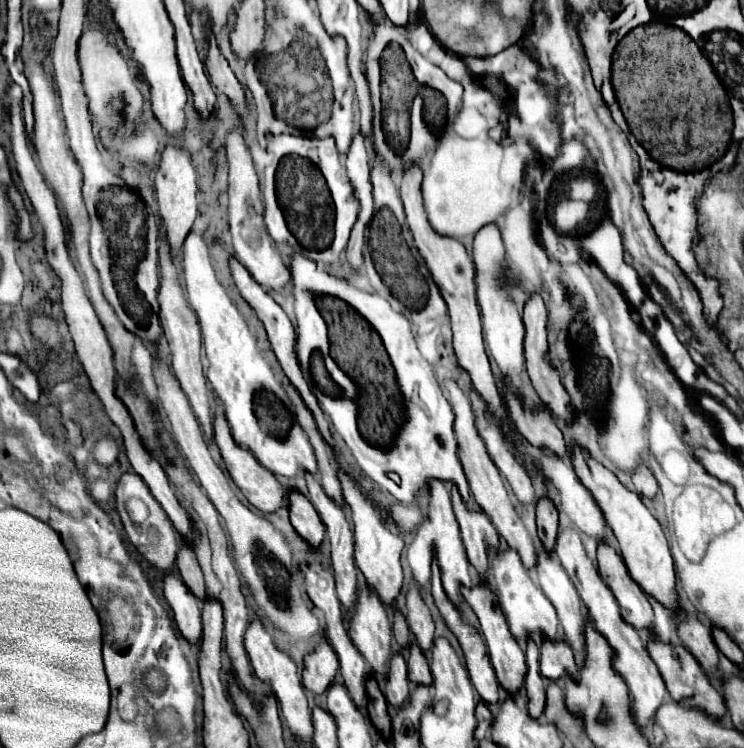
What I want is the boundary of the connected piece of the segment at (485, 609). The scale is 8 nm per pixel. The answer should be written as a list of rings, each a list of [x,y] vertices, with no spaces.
[[[473,587],[473,589],[461,589],[461,595],[465,597],[465,601],[471,605],[471,609],[475,611],[475,615],[479,617],[479,623],[481,623],[481,633],[483,633],[483,639],[485,639],[485,647],[487,647],[487,653],[489,653],[489,661],[491,661],[491,667],[495,671],[495,677],[499,681],[499,685],[509,693],[509,695],[515,695],[521,691],[523,687],[523,679],[525,679],[525,653],[521,651],[519,643],[513,639],[507,623],[505,623],[505,617],[497,611],[497,607],[493,605],[495,601],[495,593],[491,591],[491,587]]]

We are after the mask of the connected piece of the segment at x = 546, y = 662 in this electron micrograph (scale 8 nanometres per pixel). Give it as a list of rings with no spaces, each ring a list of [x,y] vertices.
[[[543,639],[539,661],[541,661],[541,675],[549,681],[559,681],[565,677],[571,677],[571,679],[579,677],[579,671],[573,659],[573,651],[563,641],[551,643]]]

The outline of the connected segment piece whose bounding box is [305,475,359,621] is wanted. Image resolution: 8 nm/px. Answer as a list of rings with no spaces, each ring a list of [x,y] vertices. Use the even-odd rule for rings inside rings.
[[[305,475],[307,479],[307,485],[309,485],[309,501],[313,503],[313,507],[317,509],[325,529],[327,529],[327,535],[329,535],[329,541],[331,541],[331,563],[333,563],[333,571],[335,571],[335,583],[337,583],[337,595],[339,595],[339,601],[343,605],[343,613],[345,613],[345,619],[349,621],[351,619],[351,611],[355,609],[357,605],[357,583],[359,583],[359,575],[357,575],[357,567],[355,567],[355,559],[353,559],[353,529],[349,525],[349,517],[347,513],[337,507],[337,503],[333,503],[323,487],[319,485],[317,477],[313,475]]]

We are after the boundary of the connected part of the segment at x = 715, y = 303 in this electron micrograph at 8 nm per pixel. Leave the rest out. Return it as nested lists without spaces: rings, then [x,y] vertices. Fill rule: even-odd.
[[[673,181],[673,187],[641,187],[643,189],[643,207],[663,243],[663,247],[667,249],[667,253],[681,265],[681,269],[687,273],[687,277],[695,283],[695,287],[699,289],[701,293],[701,299],[703,299],[703,305],[705,305],[705,317],[709,323],[715,323],[717,321],[717,315],[721,311],[721,293],[717,289],[717,281],[713,279],[707,279],[697,263],[695,263],[695,255],[693,255],[693,239],[697,235],[697,209],[695,209],[695,201],[687,201],[687,207],[685,207],[685,197],[701,197],[703,193],[703,185],[697,181],[697,183],[677,183]],[[671,191],[671,195],[669,195]],[[693,205],[693,207],[689,207]]]

